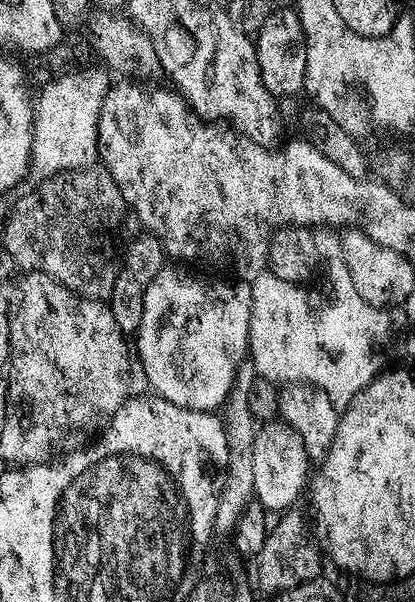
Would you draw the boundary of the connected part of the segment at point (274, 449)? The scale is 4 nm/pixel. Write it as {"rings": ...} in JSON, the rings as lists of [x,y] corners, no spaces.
{"rings":[[[282,419],[275,421],[265,421],[257,428],[254,435],[254,497],[258,504],[265,511],[283,511],[291,509],[297,504],[296,501],[300,496],[305,496],[306,490],[310,485],[310,462],[306,455],[306,447],[302,445],[302,435],[298,435],[298,431],[294,431],[294,427],[290,427]]]}

